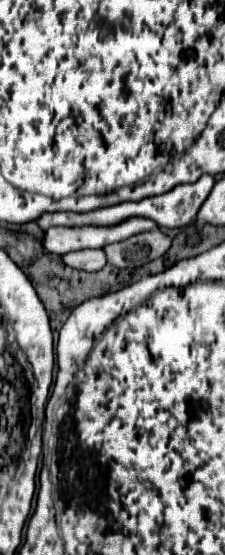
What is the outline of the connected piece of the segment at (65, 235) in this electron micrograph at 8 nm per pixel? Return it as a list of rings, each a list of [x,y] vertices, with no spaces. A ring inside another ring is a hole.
[[[126,218],[112,226],[80,226],[80,228],[48,228],[42,238],[42,246],[52,254],[68,254],[84,248],[104,248],[106,244],[120,242],[140,232],[158,228],[154,220],[148,218]]]

